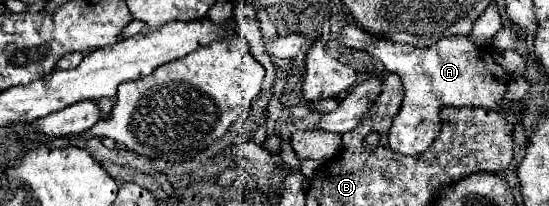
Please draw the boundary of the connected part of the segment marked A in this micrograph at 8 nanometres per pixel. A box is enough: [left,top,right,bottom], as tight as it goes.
[337,24,510,154]

